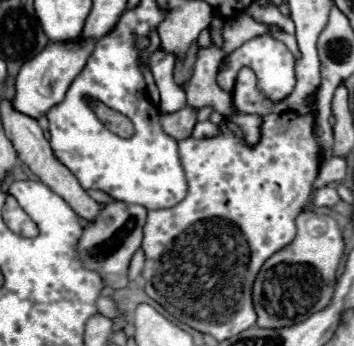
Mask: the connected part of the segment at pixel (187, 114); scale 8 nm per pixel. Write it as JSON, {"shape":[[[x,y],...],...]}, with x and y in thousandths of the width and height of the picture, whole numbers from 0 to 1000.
{"shape":[[[525,303],[520,315],[508,315],[508,321],[497,321],[497,327],[458,332],[452,355],[458,355],[458,373],[463,373],[475,390],[486,390],[497,408],[525,402],[525,396],[537,396],[542,367],[548,367],[548,355],[554,355],[554,315],[537,309],[537,303]]]}

